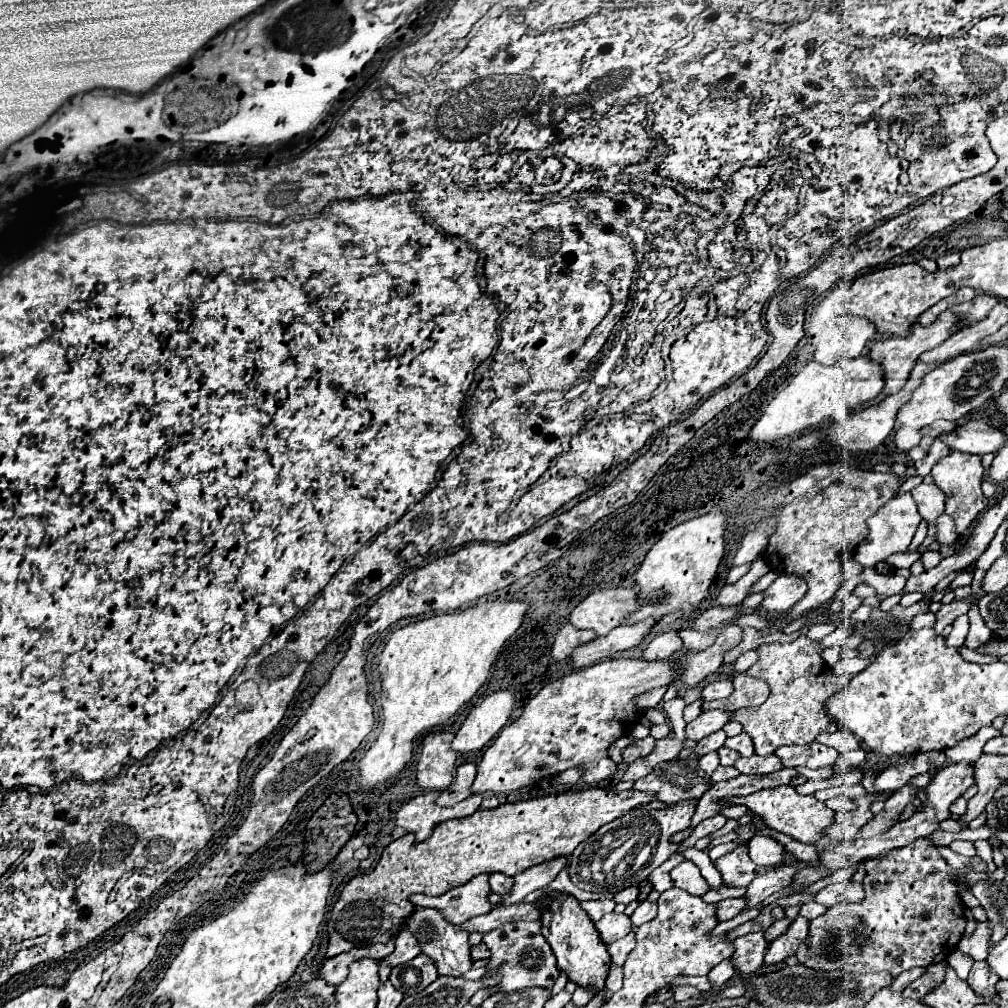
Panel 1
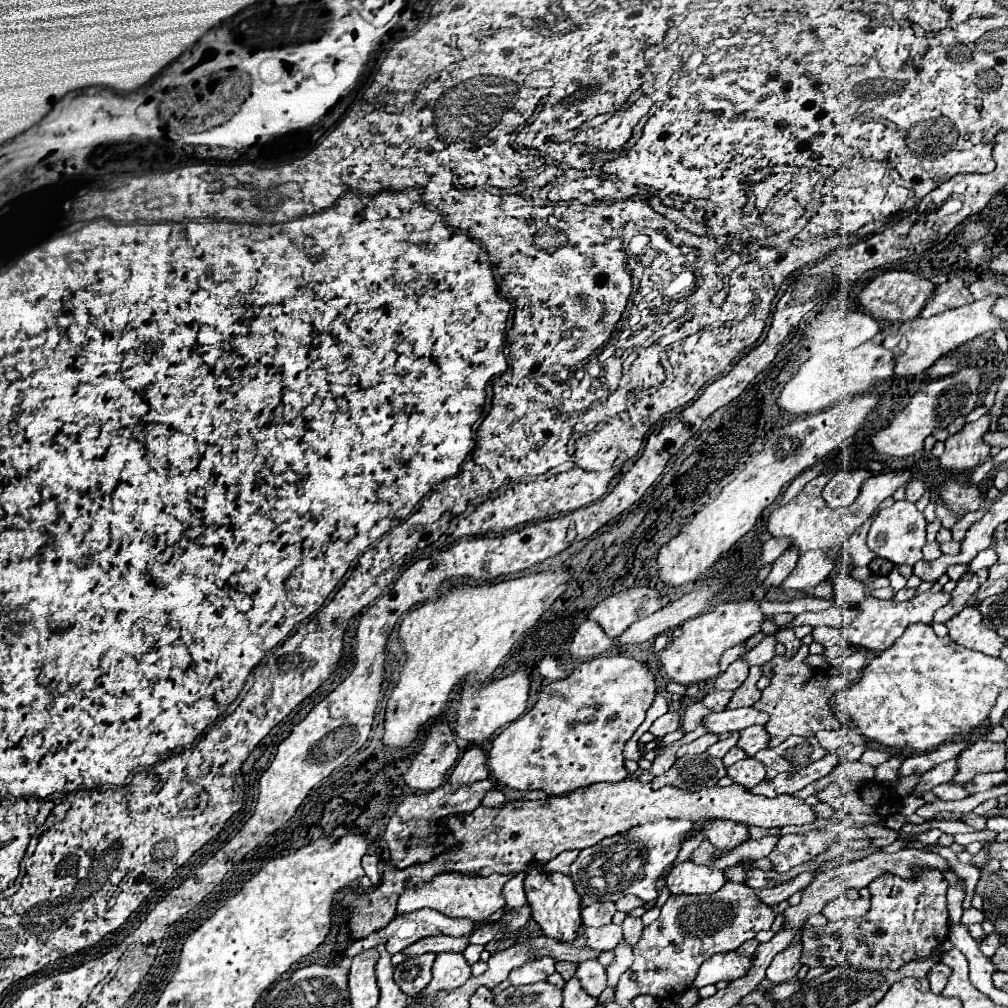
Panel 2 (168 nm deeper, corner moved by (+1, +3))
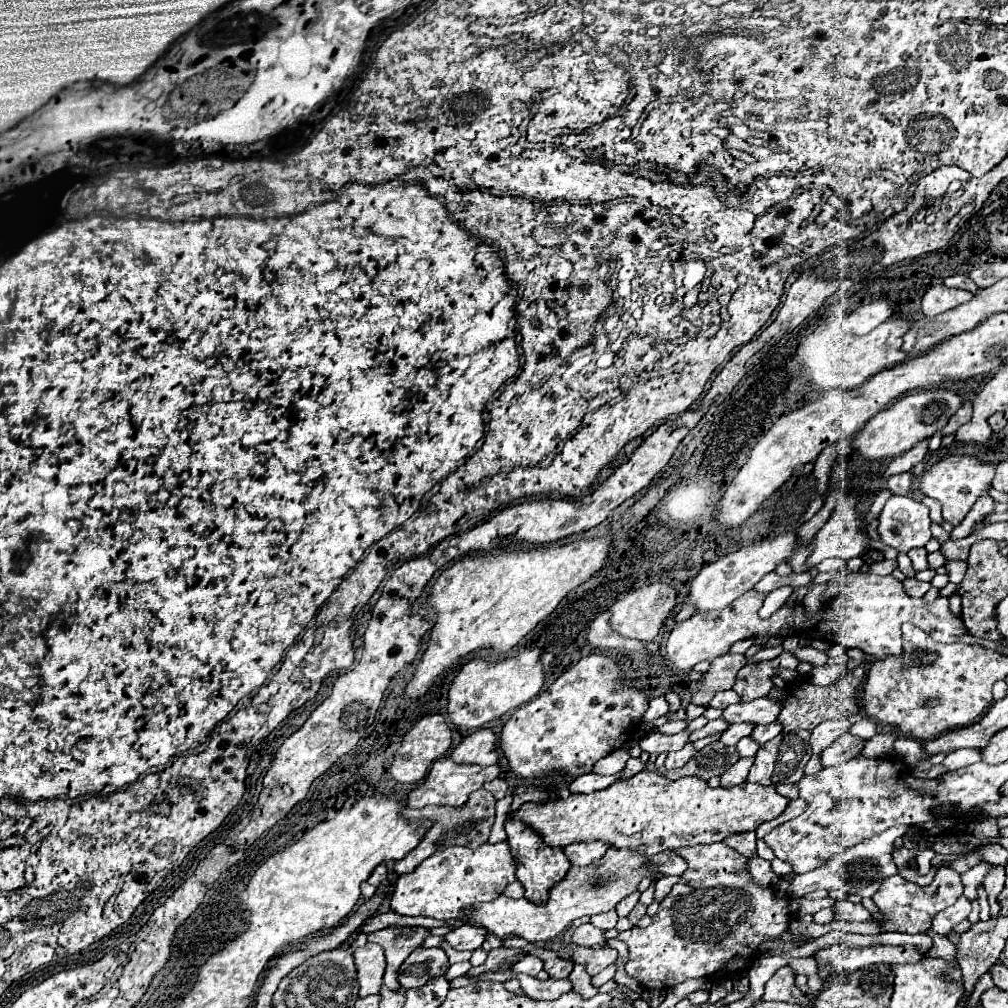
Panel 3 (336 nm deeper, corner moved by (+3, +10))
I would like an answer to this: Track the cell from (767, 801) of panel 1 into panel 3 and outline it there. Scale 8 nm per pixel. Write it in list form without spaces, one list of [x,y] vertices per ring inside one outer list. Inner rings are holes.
[[[641,771],[635,777],[621,781],[621,783],[613,783],[611,787],[603,789],[603,791],[595,791],[589,795],[569,795],[567,799],[555,799],[543,805],[535,805],[535,803],[525,803],[519,811],[515,811],[511,817],[513,819],[521,819],[525,823],[529,823],[547,845],[551,847],[565,847],[571,843],[579,843],[579,841],[607,841],[617,849],[639,849],[641,845],[645,847],[645,855],[657,855],[661,851],[667,849],[679,849],[685,845],[697,845],[697,843],[717,843],[723,841],[729,835],[735,833],[743,833],[743,831],[755,831],[761,823],[779,817],[785,807],[787,807],[789,799],[781,797],[775,787],[757,787],[753,783],[741,783],[733,789],[711,789],[707,785],[707,781],[699,779],[699,777],[681,777],[679,781],[671,781],[665,779],[663,775],[657,775],[655,771]]]

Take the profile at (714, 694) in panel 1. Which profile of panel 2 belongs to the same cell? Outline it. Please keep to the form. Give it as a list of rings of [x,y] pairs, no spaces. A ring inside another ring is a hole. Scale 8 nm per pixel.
[[[711,690],[711,692],[701,700],[701,704],[717,712],[717,710],[723,710],[723,708],[727,706],[727,702],[731,700],[731,696],[733,696],[733,692],[729,692],[729,690]]]

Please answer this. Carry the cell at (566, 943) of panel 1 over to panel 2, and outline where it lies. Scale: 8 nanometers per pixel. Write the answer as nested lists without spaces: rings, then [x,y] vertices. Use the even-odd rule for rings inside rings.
[[[541,868],[529,870],[525,876],[527,902],[531,906],[533,920],[541,926],[543,934],[557,938],[559,942],[573,942],[583,926],[581,920],[581,896],[573,888],[573,880],[563,874],[543,874]]]

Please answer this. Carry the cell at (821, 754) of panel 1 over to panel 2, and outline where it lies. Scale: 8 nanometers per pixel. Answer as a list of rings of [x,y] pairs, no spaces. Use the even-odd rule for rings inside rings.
[[[789,736],[777,748],[763,748],[755,754],[759,762],[765,764],[767,780],[775,778],[779,772],[799,772],[803,766],[823,758],[827,750],[817,742],[817,738]]]

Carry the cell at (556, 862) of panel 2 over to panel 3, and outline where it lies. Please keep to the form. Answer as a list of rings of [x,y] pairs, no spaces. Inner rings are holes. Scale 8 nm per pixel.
[[[593,841],[593,843],[571,843],[569,847],[565,847],[565,855],[569,857],[569,861],[573,865],[589,865],[593,863],[595,859],[601,859],[607,849],[611,849],[609,843],[605,841]]]

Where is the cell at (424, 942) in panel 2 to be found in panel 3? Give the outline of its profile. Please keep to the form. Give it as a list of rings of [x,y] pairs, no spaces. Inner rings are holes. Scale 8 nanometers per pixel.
[[[461,925],[457,929],[453,929],[451,933],[445,935],[447,943],[457,949],[457,951],[475,951],[483,945],[483,941],[487,939],[487,931],[483,927],[469,927],[469,925]]]

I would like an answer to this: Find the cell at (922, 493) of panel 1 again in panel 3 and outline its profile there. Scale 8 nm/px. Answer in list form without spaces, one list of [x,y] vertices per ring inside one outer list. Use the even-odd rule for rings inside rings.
[[[899,473],[899,475],[891,475],[887,479],[887,489],[895,495],[907,495],[909,485],[911,485],[911,473]]]

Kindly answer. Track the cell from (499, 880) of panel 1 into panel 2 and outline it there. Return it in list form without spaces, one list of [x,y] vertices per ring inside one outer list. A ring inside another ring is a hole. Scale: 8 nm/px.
[[[515,874],[505,886],[503,886],[503,898],[505,898],[505,906],[507,908],[515,908],[515,906],[523,906],[525,900],[525,890],[523,890],[523,880],[525,874]]]

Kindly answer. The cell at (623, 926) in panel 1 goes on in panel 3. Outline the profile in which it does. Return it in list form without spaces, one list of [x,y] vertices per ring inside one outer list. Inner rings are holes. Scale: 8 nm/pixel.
[[[585,923],[585,925],[577,927],[573,931],[573,935],[571,935],[571,943],[575,943],[575,945],[587,945],[587,947],[591,947],[591,945],[597,945],[597,943],[603,943],[603,941],[605,941],[603,939],[603,931],[593,927],[591,923]]]

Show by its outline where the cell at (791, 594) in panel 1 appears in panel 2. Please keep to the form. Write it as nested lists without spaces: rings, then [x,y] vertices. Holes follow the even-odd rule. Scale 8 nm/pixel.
[[[821,550],[801,554],[793,572],[781,582],[781,588],[785,592],[811,592],[817,584],[827,580],[833,568],[835,562],[831,562],[831,558],[827,558]]]

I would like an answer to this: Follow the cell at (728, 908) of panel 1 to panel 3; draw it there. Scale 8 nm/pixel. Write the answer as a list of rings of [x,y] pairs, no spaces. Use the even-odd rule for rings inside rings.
[[[891,827],[887,831],[883,831],[881,835],[875,835],[873,839],[867,839],[865,843],[859,843],[857,847],[851,847],[849,851],[835,855],[833,859],[829,859],[829,863],[825,867],[813,869],[809,873],[797,875],[791,881],[789,887],[789,897],[803,897],[815,889],[841,889],[847,895],[859,895],[859,897],[873,897],[881,885],[883,879],[897,875],[897,867],[893,863],[893,843],[897,837],[905,835],[909,827]]]

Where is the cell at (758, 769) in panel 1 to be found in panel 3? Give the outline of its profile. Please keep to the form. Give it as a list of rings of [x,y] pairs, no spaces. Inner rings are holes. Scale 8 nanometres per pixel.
[[[739,759],[735,765],[731,765],[723,775],[721,775],[721,787],[735,787],[743,783],[749,775],[749,769],[753,765],[753,759]]]

